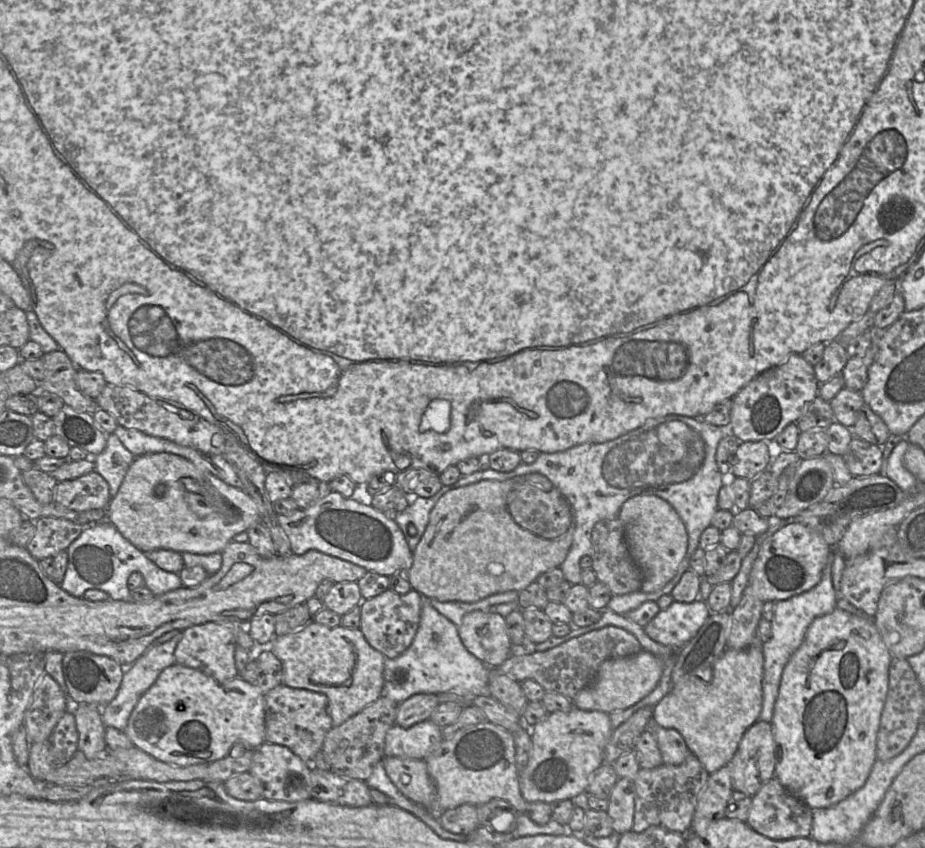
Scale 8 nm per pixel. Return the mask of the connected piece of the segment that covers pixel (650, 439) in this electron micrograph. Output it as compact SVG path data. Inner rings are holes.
M668 415L650 419L641 427L628 432L614 440L600 444L581 444L568 450L556 453L541 453L532 464L519 464L513 471L499 472L492 469L477 471L470 475L462 475L452 485L443 485L432 497L412 497L410 505L403 512L394 512L392 518L402 530L410 550L413 552L423 536L429 522L429 515L436 502L446 492L476 483L482 480L505 481L531 473L546 476L555 488L563 494L570 504L573 523L575 525L573 542L565 561L559 566L564 579L571 585L581 584L580 559L583 556L592 558L591 534L595 524L604 519L618 518L619 511L629 498L636 495L654 495L666 500L677 512L688 534L688 548L685 557L679 565L678 575L690 570L690 560L699 548L702 532L711 526L711 521L718 508L718 494L721 487L728 484L732 474L723 475L716 462L716 451L720 440L727 429L709 424L702 418Z

